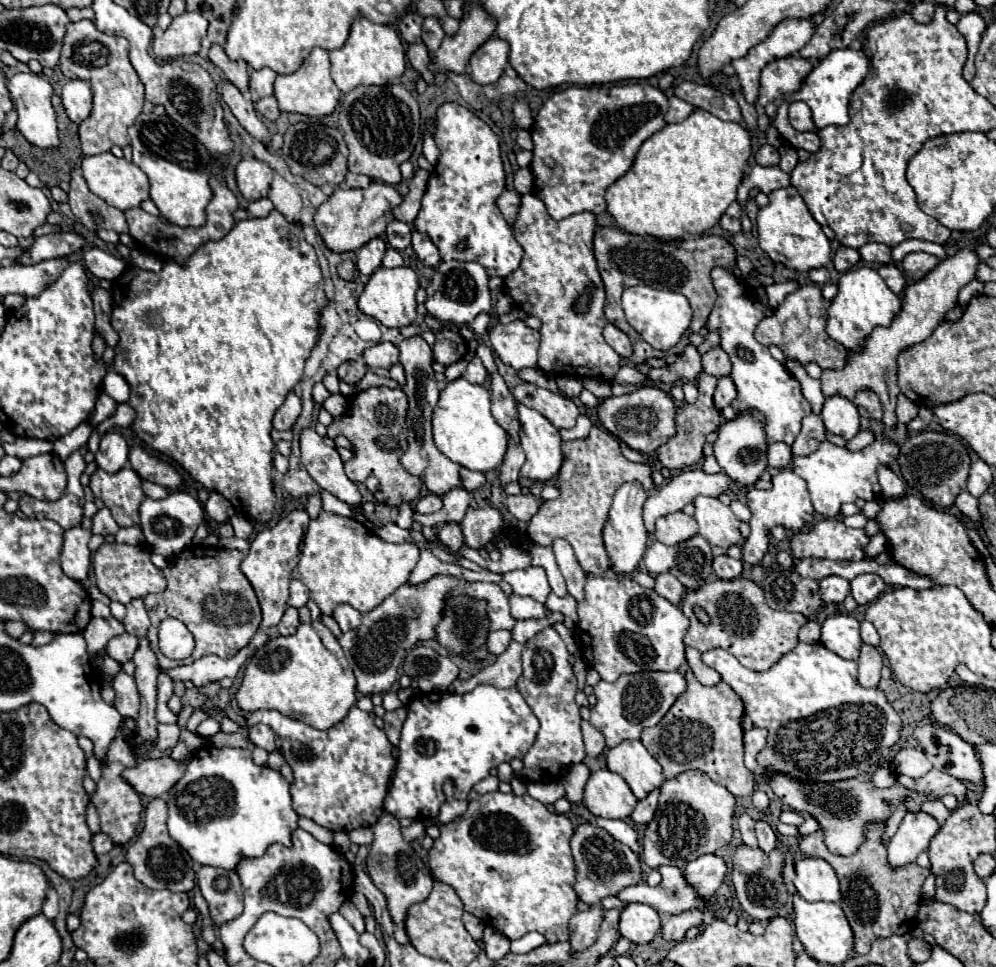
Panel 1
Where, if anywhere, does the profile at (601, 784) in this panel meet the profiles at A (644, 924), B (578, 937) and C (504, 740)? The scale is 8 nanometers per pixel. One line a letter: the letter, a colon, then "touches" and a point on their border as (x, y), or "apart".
A: apart
B: apart
C: apart

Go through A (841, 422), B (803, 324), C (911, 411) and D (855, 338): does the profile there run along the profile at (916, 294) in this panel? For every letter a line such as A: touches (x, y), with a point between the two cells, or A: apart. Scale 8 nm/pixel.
A: touches (841, 396)
B: touches (839, 367)
C: touches (895, 408)
D: touches (879, 326)

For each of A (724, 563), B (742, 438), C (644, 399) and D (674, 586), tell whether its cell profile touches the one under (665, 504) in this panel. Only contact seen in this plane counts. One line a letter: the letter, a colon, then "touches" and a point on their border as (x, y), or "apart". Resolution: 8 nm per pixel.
A: apart
B: touches (728, 477)
C: apart
D: apart

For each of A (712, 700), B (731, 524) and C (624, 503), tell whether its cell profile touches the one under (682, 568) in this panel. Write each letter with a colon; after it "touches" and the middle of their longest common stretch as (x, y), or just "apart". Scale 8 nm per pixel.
A: apart
B: touches (704, 539)
C: touches (644, 552)

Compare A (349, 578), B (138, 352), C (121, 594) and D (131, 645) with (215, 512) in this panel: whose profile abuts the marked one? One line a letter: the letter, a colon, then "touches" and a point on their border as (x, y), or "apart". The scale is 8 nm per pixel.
A: apart
B: touches (226, 498)
C: apart
D: apart

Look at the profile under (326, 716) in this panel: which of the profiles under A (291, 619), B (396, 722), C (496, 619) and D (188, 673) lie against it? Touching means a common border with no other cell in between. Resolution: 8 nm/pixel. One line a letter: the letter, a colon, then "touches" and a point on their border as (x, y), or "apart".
A: touches (290, 634)
B: apart
C: touches (349, 666)
D: touches (256, 648)

